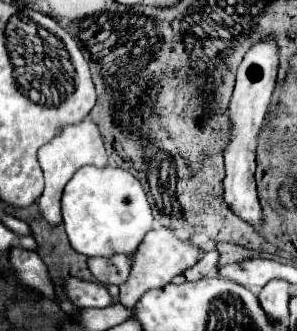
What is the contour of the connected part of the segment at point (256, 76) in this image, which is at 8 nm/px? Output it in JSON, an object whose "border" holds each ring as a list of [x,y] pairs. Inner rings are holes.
{"border":[[[263,38],[261,42],[253,44],[251,50],[245,54],[239,70],[237,70],[237,82],[235,92],[229,104],[229,114],[233,122],[233,138],[231,144],[225,150],[225,202],[229,208],[239,214],[245,222],[257,226],[261,224],[261,206],[257,200],[255,190],[255,138],[259,132],[259,126],[263,124],[263,118],[267,114],[271,94],[275,90],[277,82],[277,68],[279,68],[279,48],[275,38]]]}

